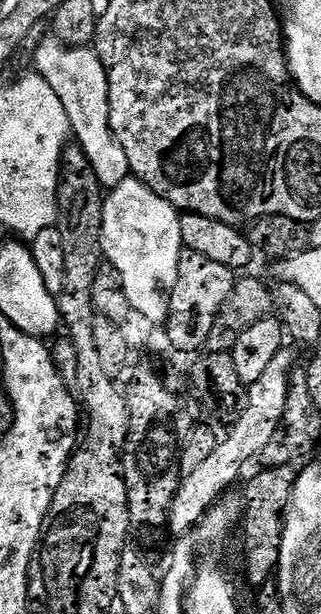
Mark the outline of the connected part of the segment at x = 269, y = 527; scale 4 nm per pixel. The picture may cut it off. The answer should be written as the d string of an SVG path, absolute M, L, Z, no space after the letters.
M265 468L244 488L244 508L242 504L242 524L244 520L245 568L243 575L253 584L253 589L260 589L275 577L280 567L282 534L284 533L284 516L292 502L292 491L296 485L298 472L291 468Z

